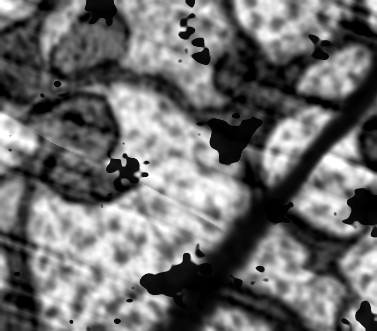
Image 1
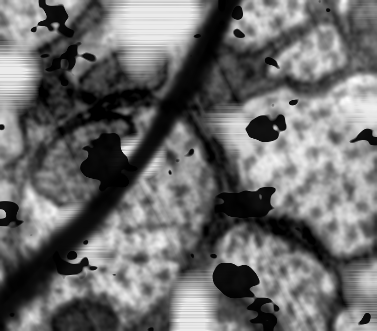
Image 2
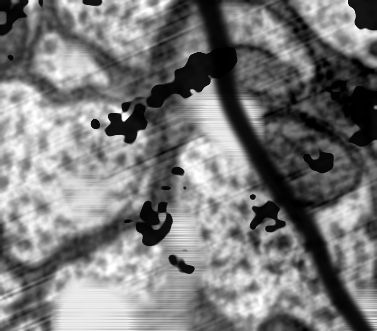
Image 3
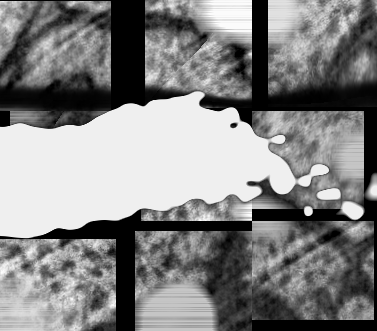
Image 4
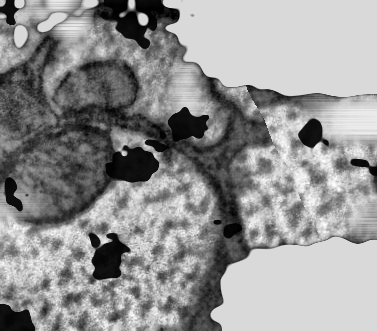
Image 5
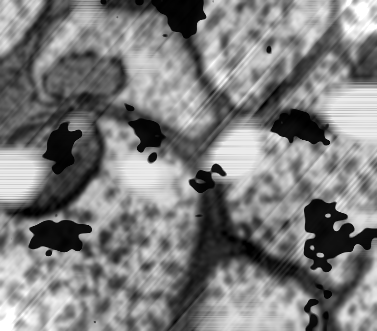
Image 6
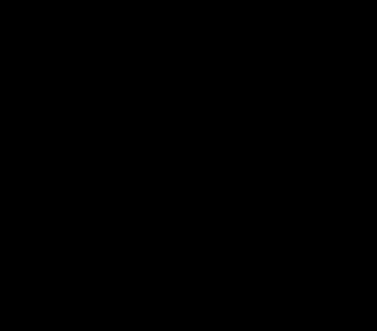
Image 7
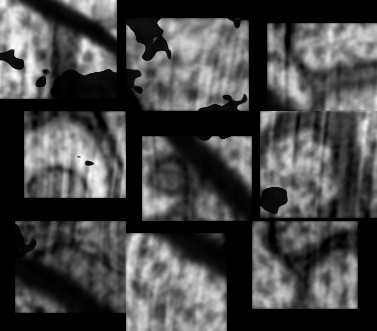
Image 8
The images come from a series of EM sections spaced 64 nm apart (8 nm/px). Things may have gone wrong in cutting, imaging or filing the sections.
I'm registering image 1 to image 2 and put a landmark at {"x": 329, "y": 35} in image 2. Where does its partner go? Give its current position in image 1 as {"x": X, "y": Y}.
{"x": 358, "y": 59}

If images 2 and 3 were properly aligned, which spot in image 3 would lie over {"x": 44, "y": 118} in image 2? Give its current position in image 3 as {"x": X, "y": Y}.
{"x": 339, "y": 112}

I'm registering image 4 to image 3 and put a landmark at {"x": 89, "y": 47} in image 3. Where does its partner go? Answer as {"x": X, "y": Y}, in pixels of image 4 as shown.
{"x": 329, "y": 69}

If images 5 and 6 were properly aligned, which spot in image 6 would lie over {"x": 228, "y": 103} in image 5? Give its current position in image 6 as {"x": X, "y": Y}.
{"x": 220, "y": 86}

